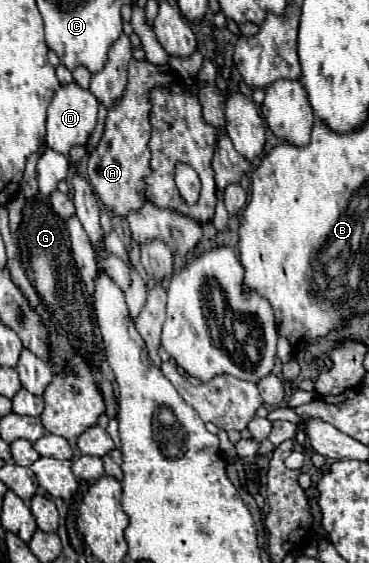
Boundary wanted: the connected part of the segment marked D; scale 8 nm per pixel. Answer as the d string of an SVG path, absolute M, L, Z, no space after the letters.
M75 82L61 86L47 108L47 136L45 136L47 146L63 156L67 156L73 146L83 146L97 124L97 108L99 102L89 90L83 90Z

